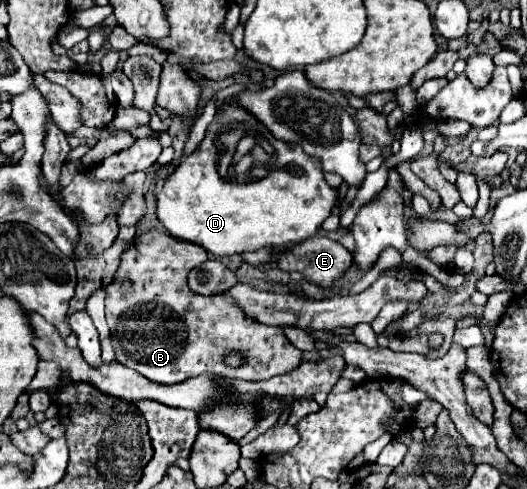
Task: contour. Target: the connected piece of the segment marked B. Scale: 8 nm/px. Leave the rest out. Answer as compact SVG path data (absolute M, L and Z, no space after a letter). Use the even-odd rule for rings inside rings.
M151 230L133 238L133 244L121 254L121 264L115 272L113 282L105 288L105 314L111 328L111 342L117 354L117 362L159 384L177 384L203 372L241 380L267 380L277 374L295 370L295 366L299 366L301 362L301 350L297 350L285 338L281 328L265 326L255 318L247 318L231 296L201 296L189 290L187 274L191 272L191 268L203 264L205 260L209 260L207 250L191 242L179 242L165 232ZM227 352L241 354L247 364L229 368L225 364Z

